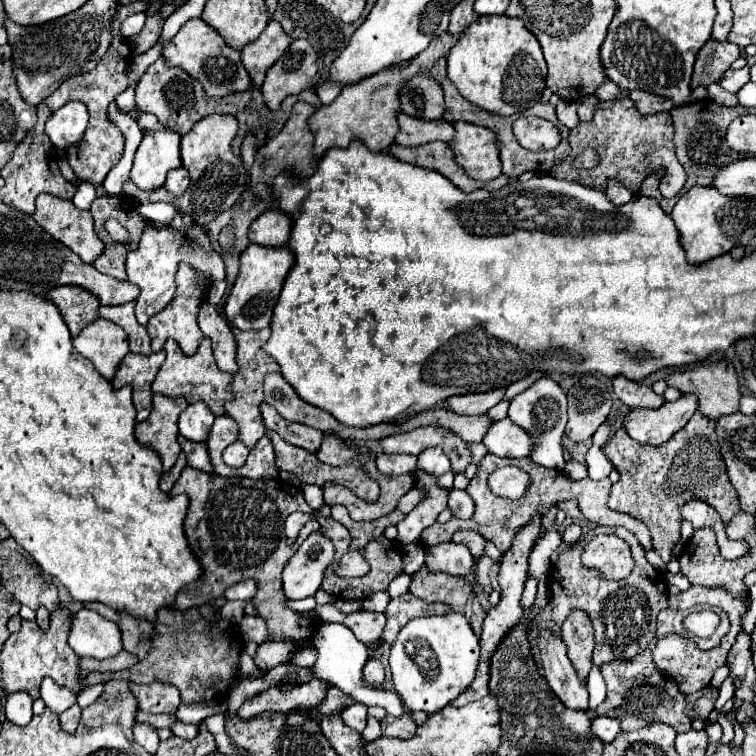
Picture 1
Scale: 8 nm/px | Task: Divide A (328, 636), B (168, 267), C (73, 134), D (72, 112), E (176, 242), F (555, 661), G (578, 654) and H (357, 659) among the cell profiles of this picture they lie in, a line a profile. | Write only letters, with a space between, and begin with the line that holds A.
A H
B E
C D
F
G

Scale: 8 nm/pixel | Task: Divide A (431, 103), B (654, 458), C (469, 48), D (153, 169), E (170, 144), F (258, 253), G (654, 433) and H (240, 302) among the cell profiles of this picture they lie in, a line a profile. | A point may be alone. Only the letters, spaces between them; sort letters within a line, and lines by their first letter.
A
B
C
D E
F H
G

